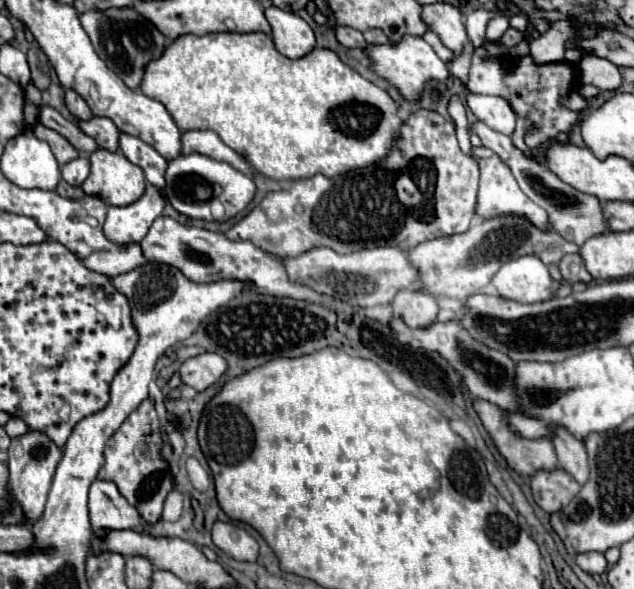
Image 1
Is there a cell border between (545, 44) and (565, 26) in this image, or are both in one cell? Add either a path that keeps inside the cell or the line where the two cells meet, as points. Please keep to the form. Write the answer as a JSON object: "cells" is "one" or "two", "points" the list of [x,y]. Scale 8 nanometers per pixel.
{"cells":"one","points":[[562,37]]}

